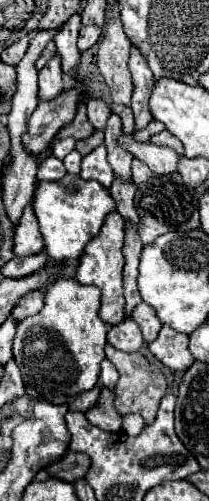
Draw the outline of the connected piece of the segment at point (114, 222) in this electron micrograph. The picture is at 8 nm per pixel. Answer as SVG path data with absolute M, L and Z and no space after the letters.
M113 211L107 215L99 235L87 243L79 267L77 267L77 281L83 285L95 285L101 289L101 307L99 307L99 317L107 325L115 325L125 319L125 297L123 297L123 235L125 235L125 221L123 217Z

